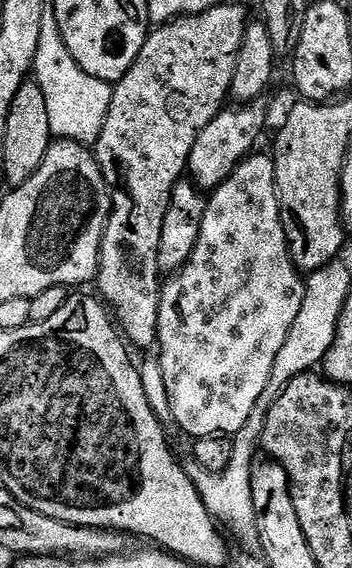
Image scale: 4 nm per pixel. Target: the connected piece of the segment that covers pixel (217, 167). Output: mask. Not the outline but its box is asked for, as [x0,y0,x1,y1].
[187,103,267,190]

